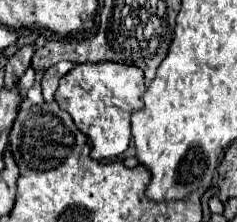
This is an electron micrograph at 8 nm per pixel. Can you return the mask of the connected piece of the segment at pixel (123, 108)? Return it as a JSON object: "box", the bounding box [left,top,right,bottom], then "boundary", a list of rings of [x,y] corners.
{"box":[55,63,145,161],"boundary":[[[81,63],[59,81],[55,101],[93,143],[91,157],[103,161],[119,157],[129,147],[129,119],[133,111],[143,109],[143,93],[145,77],[139,67],[125,63]]]}

